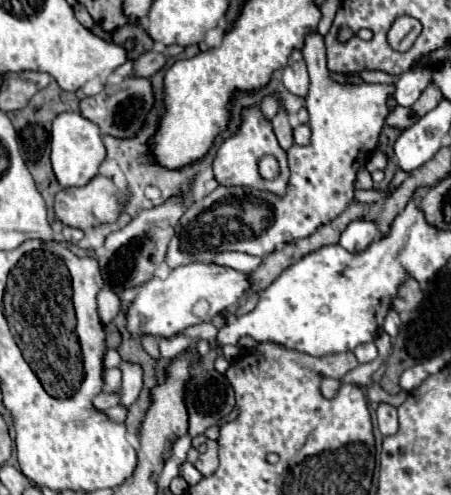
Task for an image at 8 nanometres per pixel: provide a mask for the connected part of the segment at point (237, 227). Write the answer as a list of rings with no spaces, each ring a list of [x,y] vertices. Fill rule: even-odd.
[[[313,30],[307,34],[303,42],[303,58],[309,68],[309,94],[307,94],[307,110],[309,110],[309,126],[311,126],[311,144],[309,146],[291,146],[287,150],[289,160],[289,188],[283,198],[273,196],[271,192],[255,192],[251,188],[225,188],[217,186],[209,196],[193,202],[187,212],[181,216],[175,236],[167,250],[167,264],[169,268],[189,264],[189,262],[211,262],[221,252],[245,252],[253,256],[267,256],[277,246],[287,244],[297,238],[307,238],[313,234],[321,224],[339,216],[347,204],[353,200],[355,192],[355,174],[359,168],[365,166],[371,152],[377,148],[377,138],[389,114],[387,110],[387,96],[393,94],[393,86],[389,84],[361,84],[361,86],[341,86],[329,80],[329,70],[325,66],[325,44],[323,36]]]

